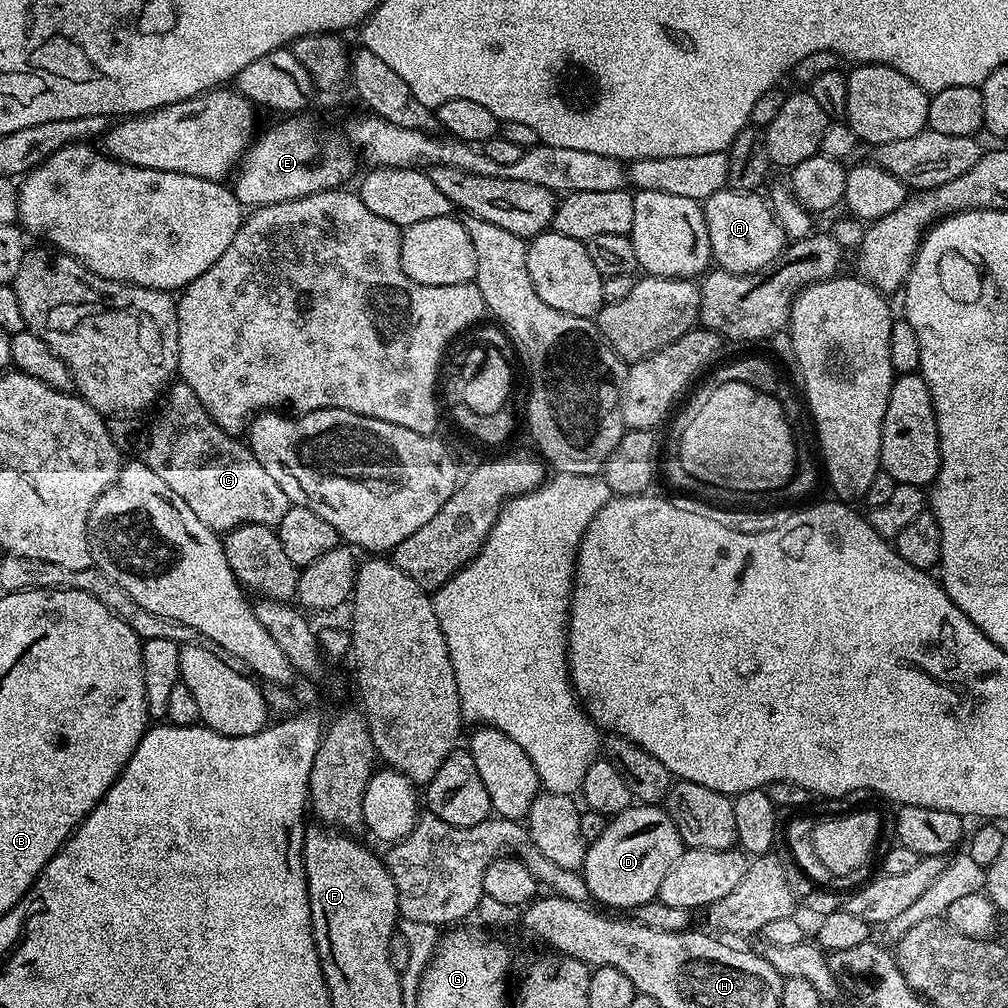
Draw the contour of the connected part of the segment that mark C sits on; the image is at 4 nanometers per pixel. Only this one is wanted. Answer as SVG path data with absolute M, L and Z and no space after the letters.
M182 382L173 383L159 408L160 413L150 420L148 429L147 466L158 474L158 478L162 478L162 482L166 482L166 486L170 486L170 490L174 490L178 498L182 498L182 502L186 502L186 506L190 506L190 510L194 510L194 514L198 514L207 528L216 534L227 534L243 524L279 526L290 507L286 494L282 494L278 482L266 474L262 462L254 458L252 449L243 439L231 436L216 425L190 386Z

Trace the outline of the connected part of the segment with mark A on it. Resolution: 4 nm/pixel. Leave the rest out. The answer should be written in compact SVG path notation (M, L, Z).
M727 187L720 192L710 194L710 198L703 201L704 217L706 218L706 230L710 234L710 250L712 259L717 269L733 272L741 276L751 272L762 272L768 265L774 263L780 257L780 253L786 247L786 237L782 226L772 213L769 201L760 197L756 192L739 192Z

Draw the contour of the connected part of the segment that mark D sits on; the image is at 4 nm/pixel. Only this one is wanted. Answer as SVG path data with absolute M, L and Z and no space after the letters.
M633 803L609 819L602 838L589 843L582 875L589 897L596 899L597 905L635 910L659 897L662 878L670 874L670 866L686 850L671 811L662 809L655 804Z

